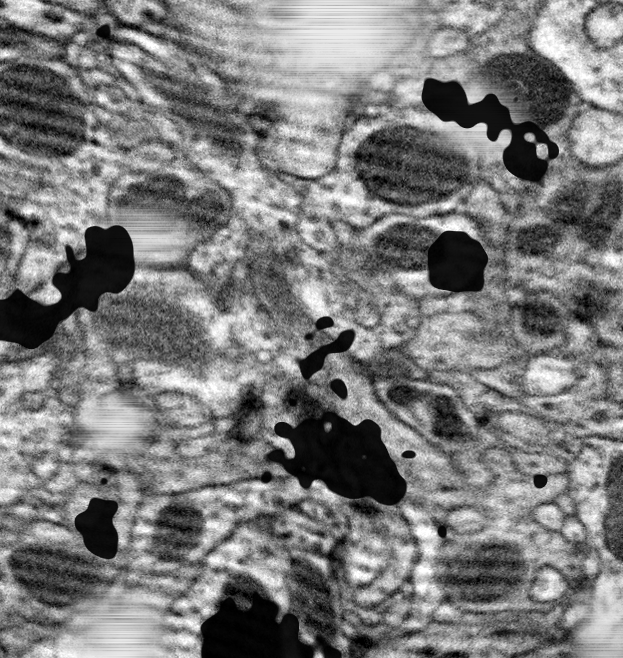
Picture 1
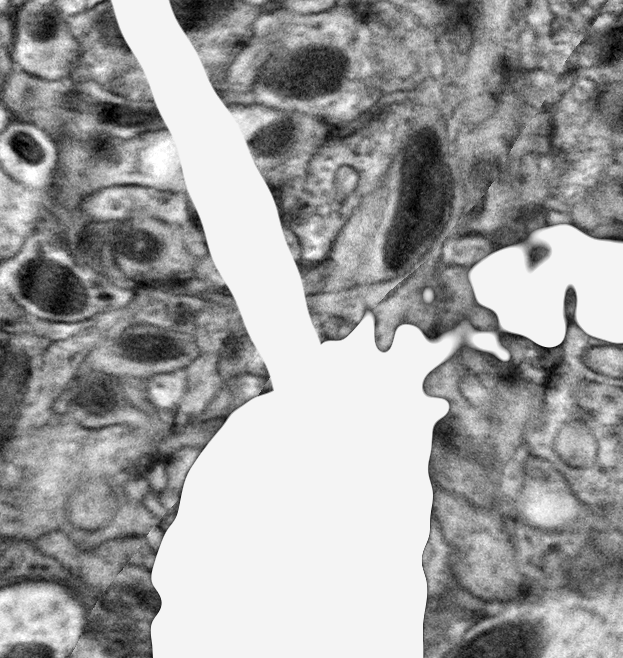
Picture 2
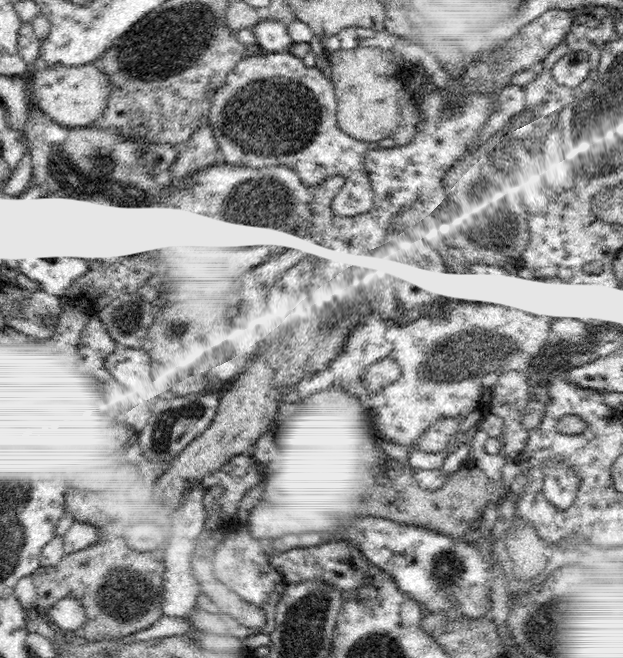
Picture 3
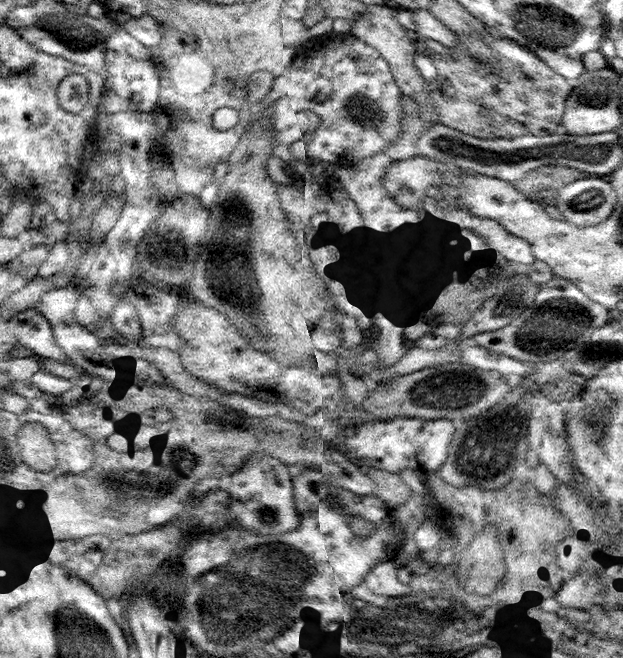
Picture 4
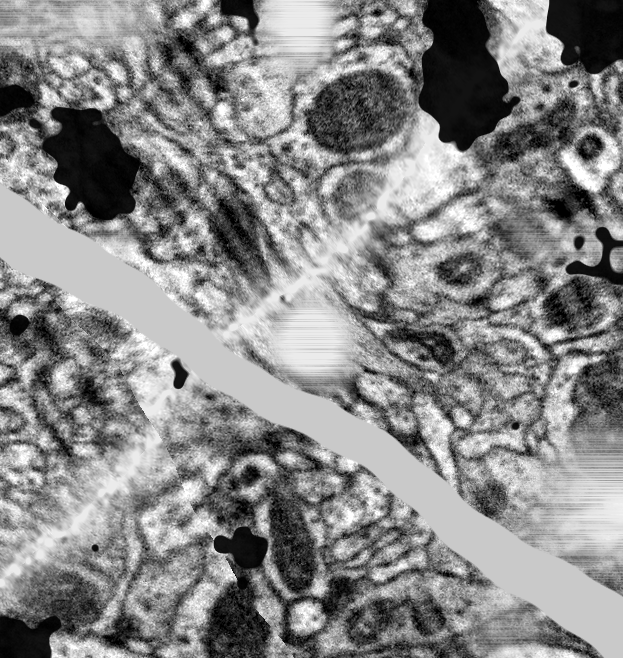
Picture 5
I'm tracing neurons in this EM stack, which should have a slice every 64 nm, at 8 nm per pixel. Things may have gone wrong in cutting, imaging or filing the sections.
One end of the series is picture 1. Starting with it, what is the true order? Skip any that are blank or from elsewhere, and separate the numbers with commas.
1, 3, 5, 2, 4

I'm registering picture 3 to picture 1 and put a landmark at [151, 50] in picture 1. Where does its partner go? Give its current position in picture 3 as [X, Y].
[535, 11]

